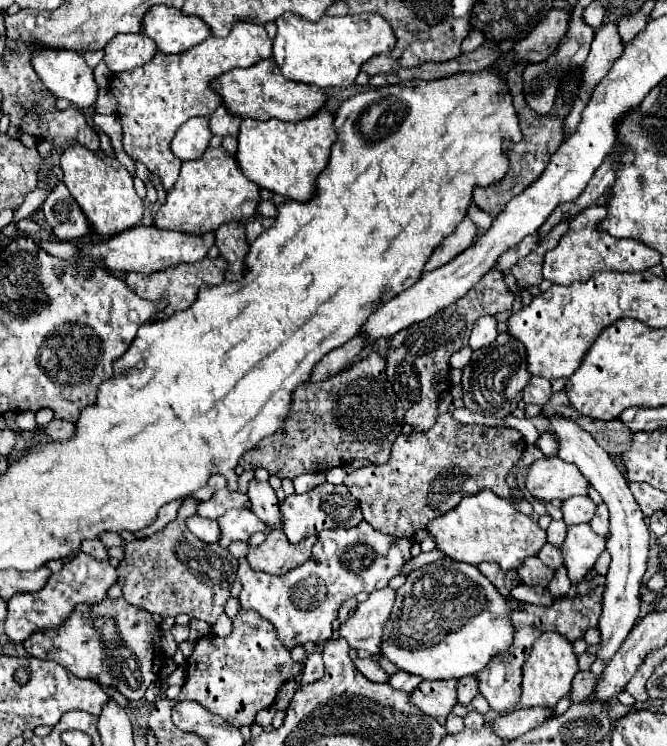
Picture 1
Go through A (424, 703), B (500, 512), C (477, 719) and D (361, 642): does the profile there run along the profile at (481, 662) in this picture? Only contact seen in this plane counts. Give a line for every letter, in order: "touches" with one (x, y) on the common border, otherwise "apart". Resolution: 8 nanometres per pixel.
A: touches (440, 679)
B: touches (462, 561)
C: apart
D: touches (386, 621)

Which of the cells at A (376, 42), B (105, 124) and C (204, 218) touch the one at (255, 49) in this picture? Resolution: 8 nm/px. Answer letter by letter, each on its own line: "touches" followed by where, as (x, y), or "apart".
A: touches (271, 49)
B: touches (121, 139)
C: touches (177, 178)

